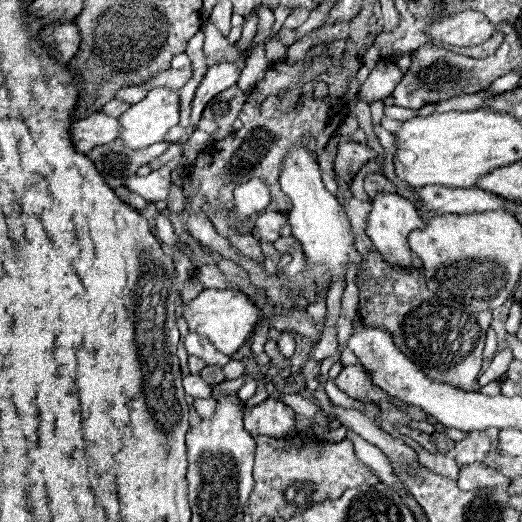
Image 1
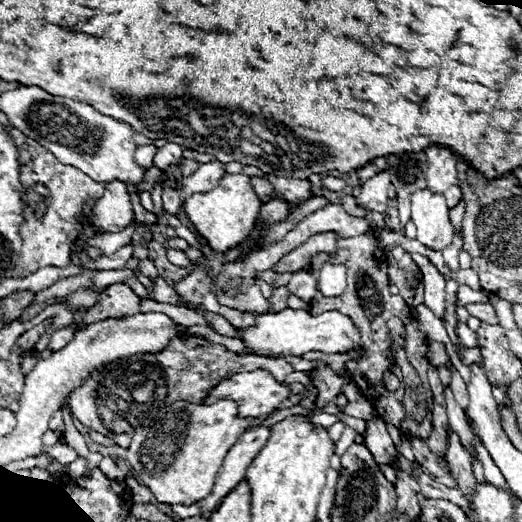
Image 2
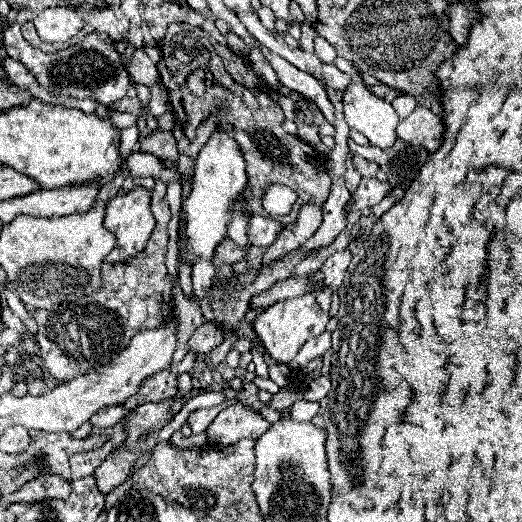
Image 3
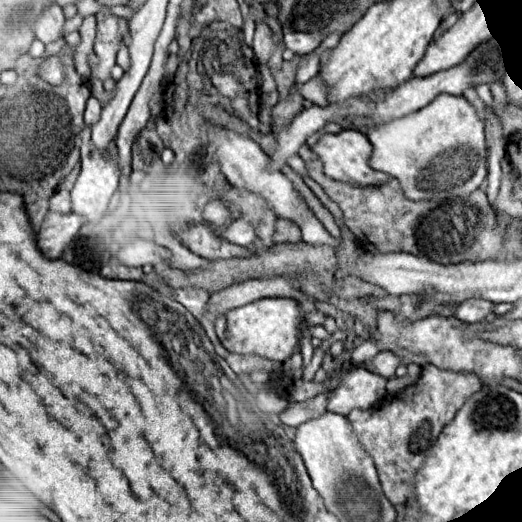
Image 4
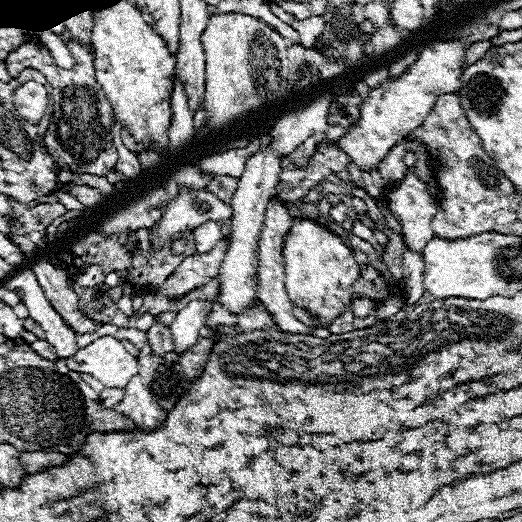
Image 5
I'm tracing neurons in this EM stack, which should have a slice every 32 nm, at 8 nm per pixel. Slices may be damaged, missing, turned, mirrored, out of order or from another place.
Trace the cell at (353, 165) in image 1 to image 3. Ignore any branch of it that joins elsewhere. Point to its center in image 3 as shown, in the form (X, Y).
(161, 142)

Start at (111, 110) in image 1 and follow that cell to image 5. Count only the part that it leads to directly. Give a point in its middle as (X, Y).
(109, 396)

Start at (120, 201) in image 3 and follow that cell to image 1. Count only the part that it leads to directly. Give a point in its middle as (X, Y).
(393, 219)

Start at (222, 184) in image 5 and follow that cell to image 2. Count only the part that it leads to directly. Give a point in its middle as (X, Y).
(277, 301)

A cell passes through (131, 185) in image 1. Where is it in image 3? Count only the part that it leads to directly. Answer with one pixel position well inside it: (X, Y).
(368, 193)

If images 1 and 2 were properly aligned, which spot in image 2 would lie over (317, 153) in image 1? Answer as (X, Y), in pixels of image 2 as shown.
(343, 355)

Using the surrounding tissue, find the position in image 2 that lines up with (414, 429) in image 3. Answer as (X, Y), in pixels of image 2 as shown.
(159, 42)

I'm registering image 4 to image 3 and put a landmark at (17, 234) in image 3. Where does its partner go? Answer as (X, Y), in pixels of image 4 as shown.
(454, 109)

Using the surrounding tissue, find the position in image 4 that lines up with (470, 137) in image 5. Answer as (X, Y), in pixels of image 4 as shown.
(449, 412)

